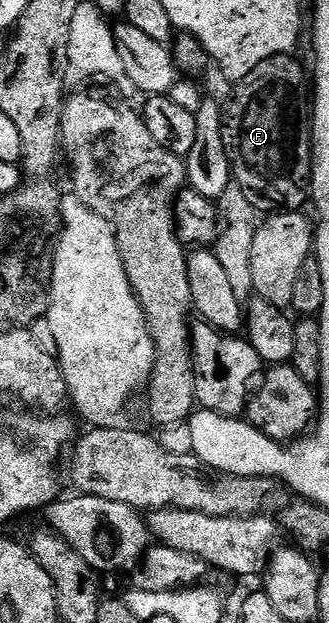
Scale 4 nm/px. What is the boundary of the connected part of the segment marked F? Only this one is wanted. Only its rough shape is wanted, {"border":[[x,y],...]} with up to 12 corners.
{"border":[[292,54],[232,88],[221,132],[261,213],[301,211],[311,91]]}

